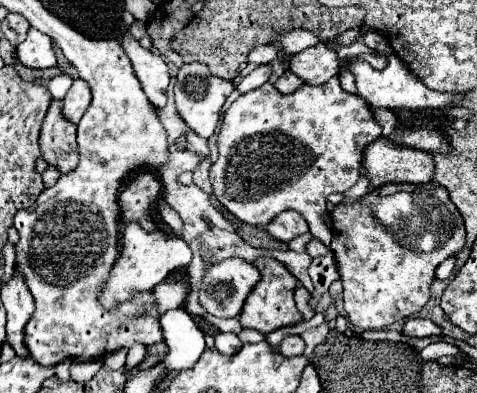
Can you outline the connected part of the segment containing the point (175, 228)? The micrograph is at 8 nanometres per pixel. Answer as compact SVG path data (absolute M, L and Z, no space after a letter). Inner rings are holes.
M158 202L158 206L156 206L156 212L160 214L162 222L170 226L170 230L172 230L174 234L182 236L182 228L184 228L184 222L182 222L182 218L180 218L180 214L178 214L176 210L172 210L172 208L166 208L166 204L160 204L160 202Z

